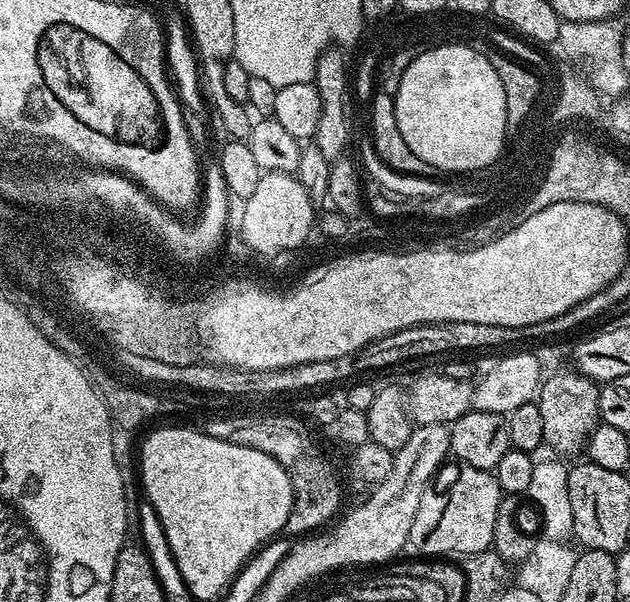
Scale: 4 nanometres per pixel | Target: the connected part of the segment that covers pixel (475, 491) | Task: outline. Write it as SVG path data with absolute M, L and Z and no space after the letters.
M466 465L451 479L447 496L435 515L435 520L427 520L426 506L417 509L417 517L411 526L410 542L423 557L460 557L463 554L481 553L493 544L493 525L497 521L501 492L499 482L492 472Z

